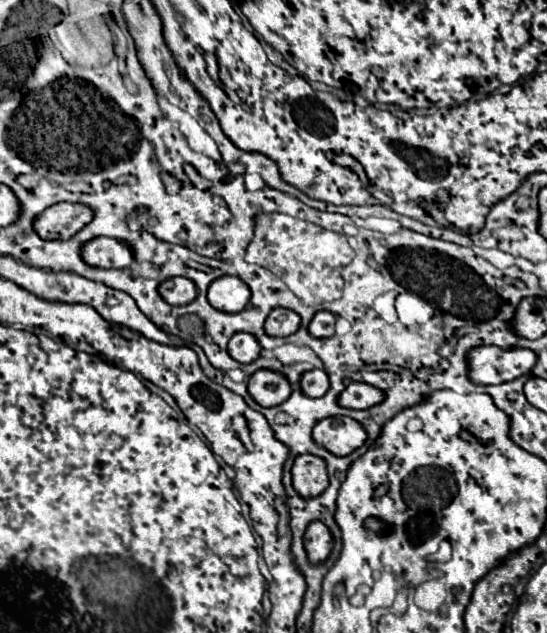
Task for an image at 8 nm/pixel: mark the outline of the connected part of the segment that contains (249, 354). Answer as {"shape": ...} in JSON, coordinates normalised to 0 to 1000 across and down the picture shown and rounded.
{"shape":[[[431,524],[420,540],[417,540],[417,556],[428,569],[442,572],[442,575],[453,575],[453,572],[464,572],[472,562],[475,562],[475,543],[472,537],[453,528],[453,524]]]}

